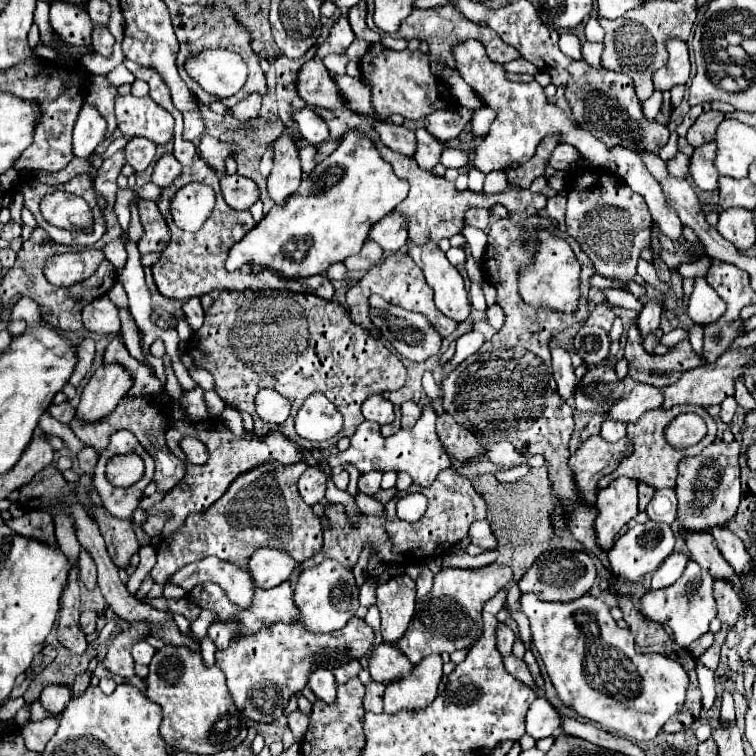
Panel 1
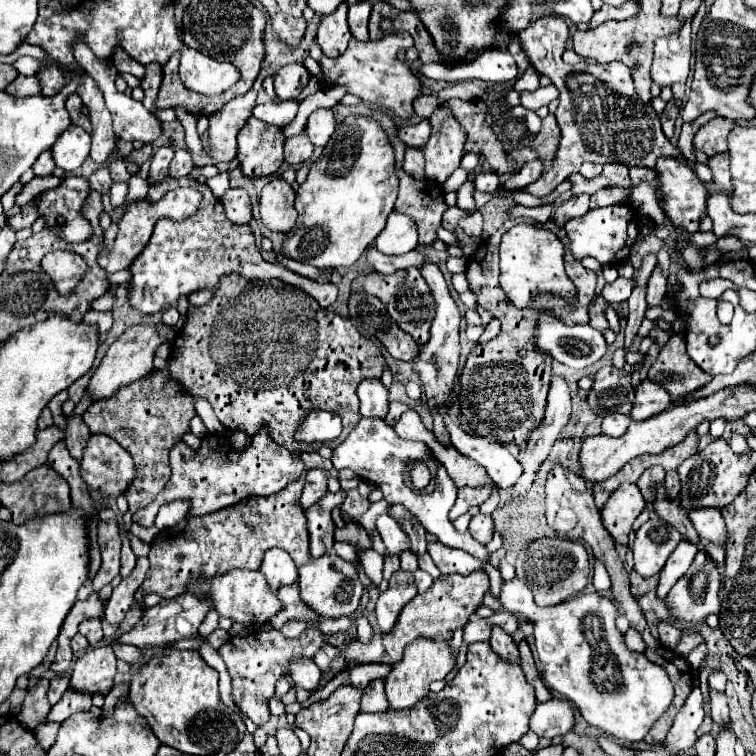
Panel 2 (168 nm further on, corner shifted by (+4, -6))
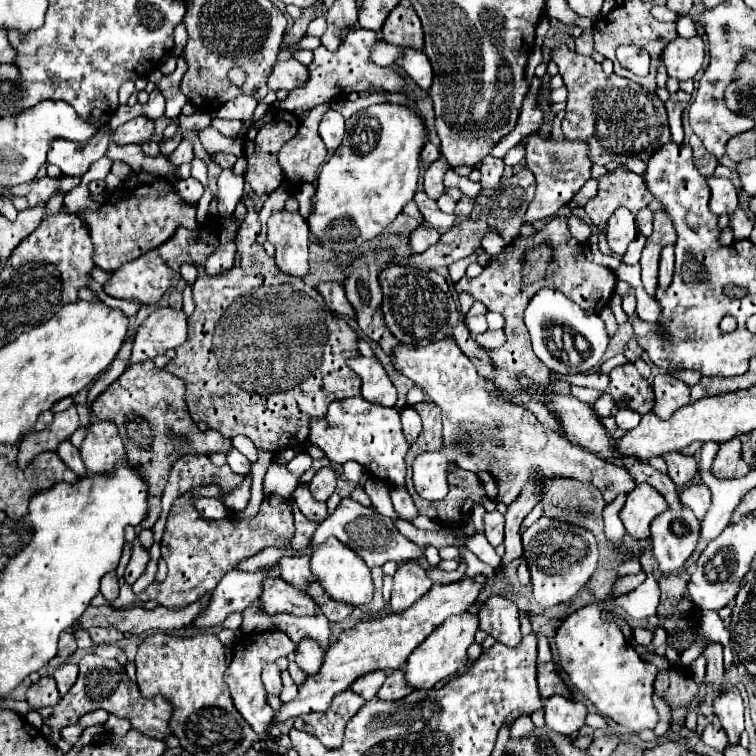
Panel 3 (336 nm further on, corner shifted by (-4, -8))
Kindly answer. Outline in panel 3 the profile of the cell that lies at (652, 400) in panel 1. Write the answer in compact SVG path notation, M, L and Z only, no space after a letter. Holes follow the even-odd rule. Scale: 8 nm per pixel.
M660 373L654 379L654 395L656 405L654 413L662 419L674 415L676 409L690 403L690 387L670 373Z

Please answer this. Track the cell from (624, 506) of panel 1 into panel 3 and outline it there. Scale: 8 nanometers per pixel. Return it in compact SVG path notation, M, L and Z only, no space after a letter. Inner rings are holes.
M640 483L634 487L634 491L630 491L626 505L620 511L620 519L634 539L648 539L652 519L664 513L666 509L668 505L664 497L650 485Z

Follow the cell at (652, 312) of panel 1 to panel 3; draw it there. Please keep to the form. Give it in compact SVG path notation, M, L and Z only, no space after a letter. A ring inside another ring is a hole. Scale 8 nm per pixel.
M666 245L666 249L662 249L662 255L660 255L658 283L660 283L662 289L666 289L670 285L672 273L674 273L674 245Z

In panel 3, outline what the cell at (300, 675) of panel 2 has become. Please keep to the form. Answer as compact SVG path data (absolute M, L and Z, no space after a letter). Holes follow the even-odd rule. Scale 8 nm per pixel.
M304 637L298 643L294 661L300 665L300 669L304 673L318 673L318 669L322 665L322 657L324 657L324 651L320 649L320 645L316 641L310 641L308 637Z

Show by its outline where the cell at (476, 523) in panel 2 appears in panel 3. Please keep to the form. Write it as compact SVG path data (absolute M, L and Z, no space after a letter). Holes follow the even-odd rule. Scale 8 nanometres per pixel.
M492 511L484 515L484 527L486 527L486 539L492 547L498 547L504 541L504 515L500 511Z

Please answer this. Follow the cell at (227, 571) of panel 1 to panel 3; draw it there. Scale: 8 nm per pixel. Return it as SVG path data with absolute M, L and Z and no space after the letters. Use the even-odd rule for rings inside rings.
M268 579L264 583L264 593L260 595L264 609L268 613L292 613L292 615L314 615L318 607L312 597L306 597L304 589L298 589L282 579Z

